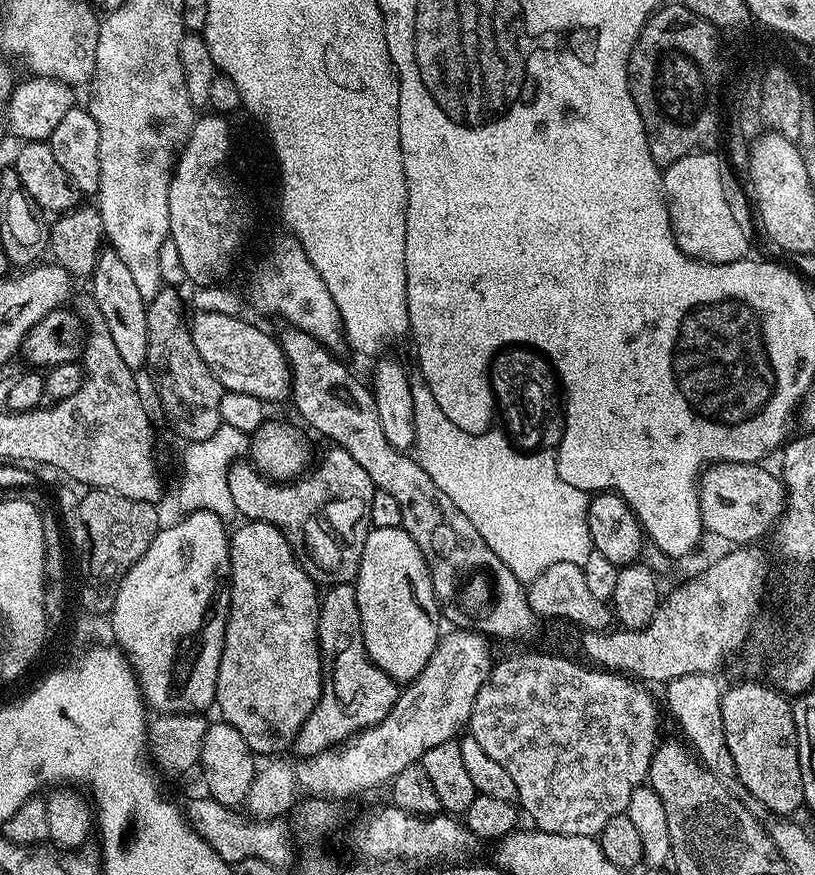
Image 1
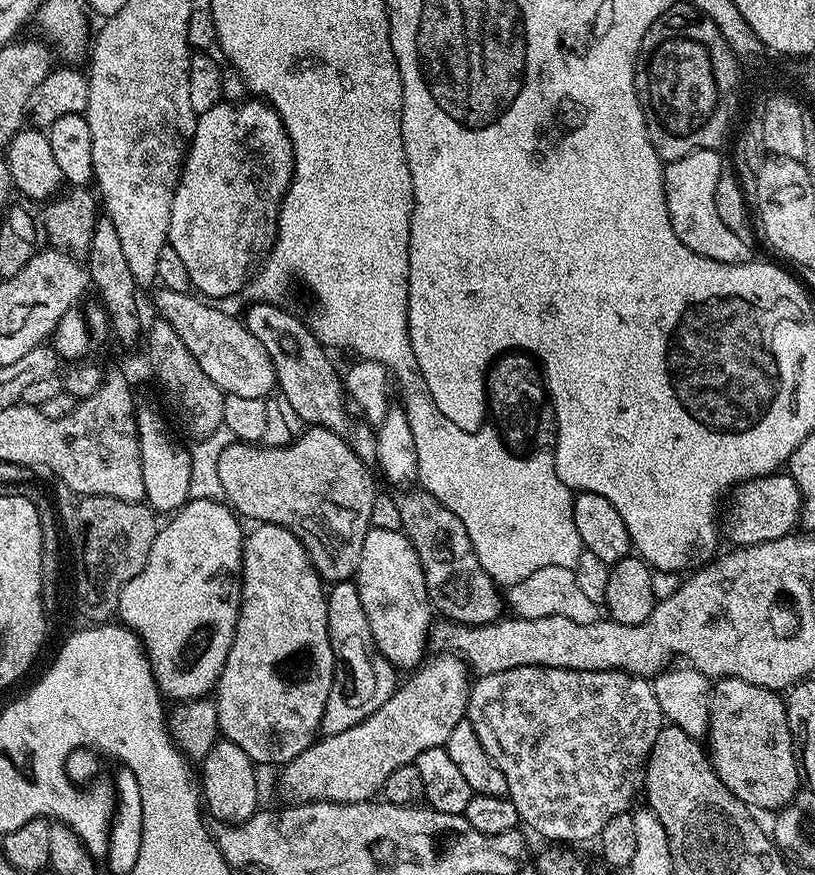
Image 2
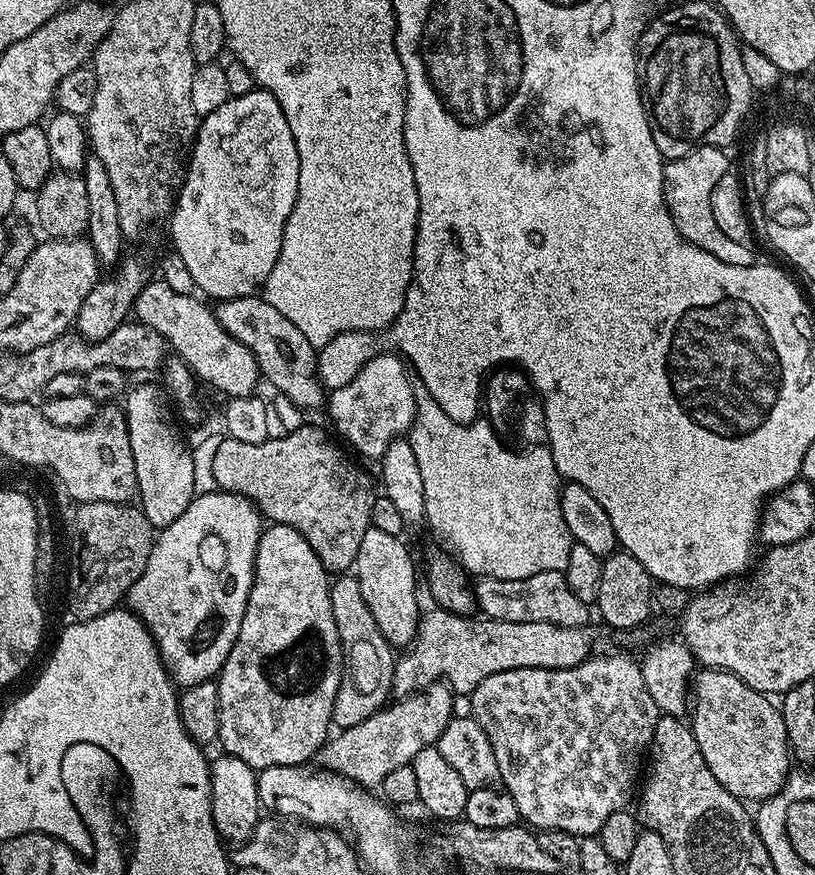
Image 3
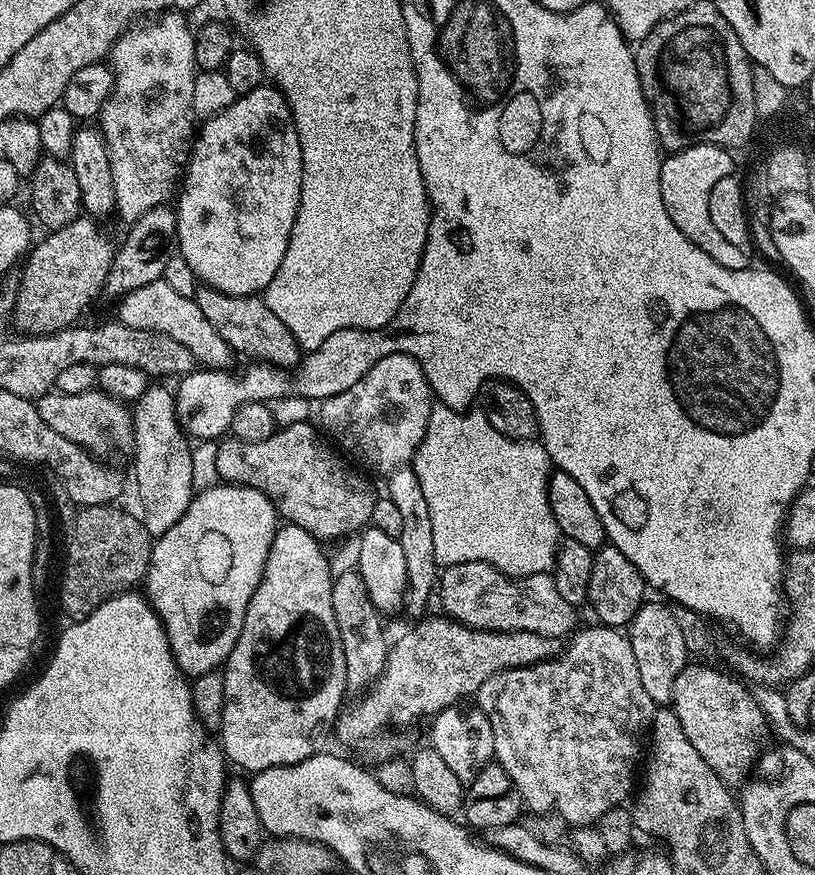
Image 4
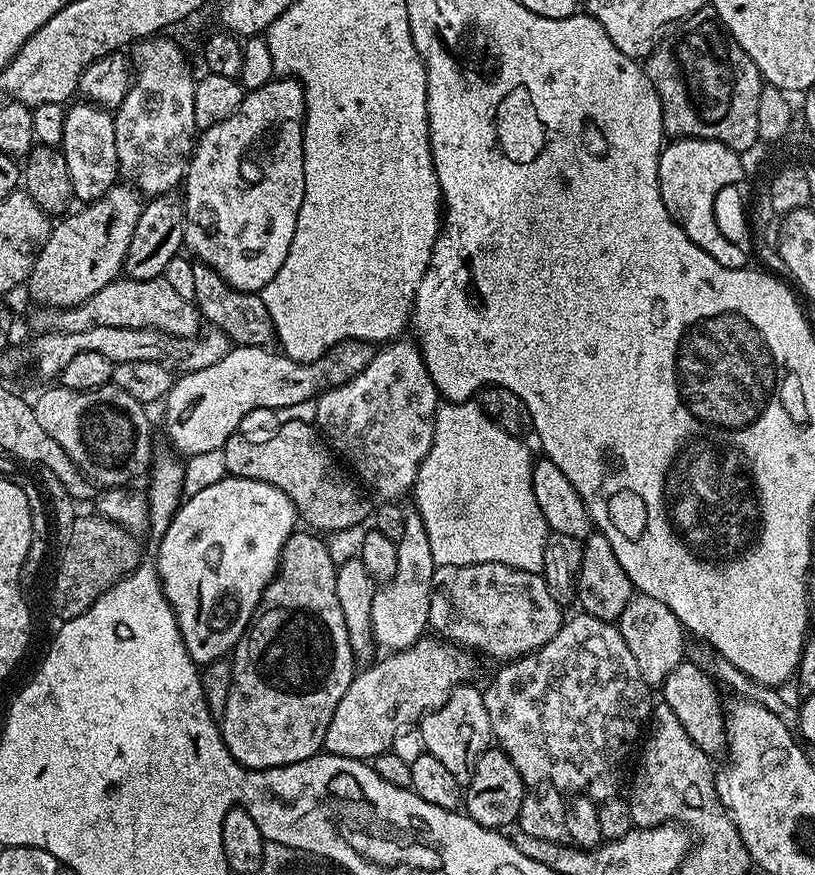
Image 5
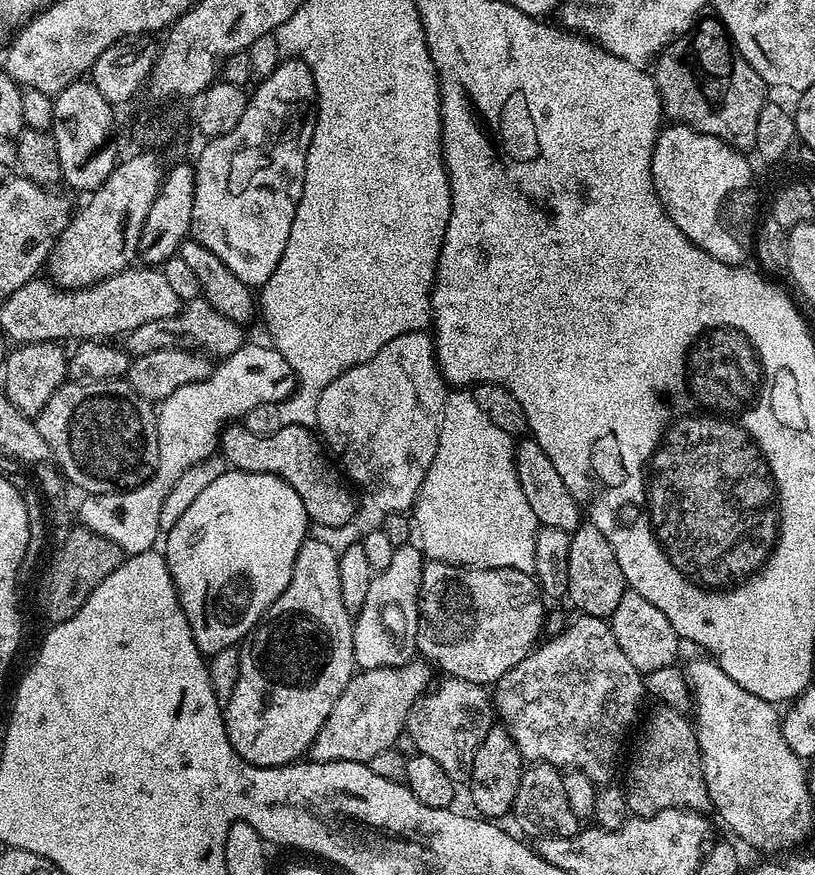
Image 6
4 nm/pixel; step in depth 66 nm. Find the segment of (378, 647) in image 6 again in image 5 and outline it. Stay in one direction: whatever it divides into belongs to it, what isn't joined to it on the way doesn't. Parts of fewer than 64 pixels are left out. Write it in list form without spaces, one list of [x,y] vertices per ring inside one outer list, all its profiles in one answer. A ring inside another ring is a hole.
[[[415,510],[405,511],[406,531],[396,543],[398,566],[389,580],[383,581],[382,587],[374,594],[374,604],[370,606],[370,622],[374,638],[381,649],[401,652],[425,635],[430,614],[430,594],[437,565],[434,554],[430,554],[430,537],[420,513]]]

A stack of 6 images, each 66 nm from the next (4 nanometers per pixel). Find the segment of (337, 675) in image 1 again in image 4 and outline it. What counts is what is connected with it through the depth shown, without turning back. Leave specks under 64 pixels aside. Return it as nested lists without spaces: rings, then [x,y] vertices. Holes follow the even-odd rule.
[[[359,571],[347,572],[335,577],[332,582],[334,598],[334,618],[338,618],[338,634],[342,634],[342,650],[346,654],[346,682],[348,692],[363,693],[371,688],[380,677],[386,666],[389,637],[384,637],[382,614],[370,602],[370,593],[366,590],[366,582],[360,577]]]

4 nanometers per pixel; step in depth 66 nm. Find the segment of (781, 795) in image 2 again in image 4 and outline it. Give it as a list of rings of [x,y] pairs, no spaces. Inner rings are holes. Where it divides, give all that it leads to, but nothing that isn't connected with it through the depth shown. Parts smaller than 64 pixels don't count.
[[[689,662],[674,682],[670,707],[706,766],[725,784],[740,786],[753,775],[752,767],[760,756],[760,742],[764,735],[769,735],[770,725],[752,697],[752,688],[735,675],[727,676],[712,666],[708,662]]]

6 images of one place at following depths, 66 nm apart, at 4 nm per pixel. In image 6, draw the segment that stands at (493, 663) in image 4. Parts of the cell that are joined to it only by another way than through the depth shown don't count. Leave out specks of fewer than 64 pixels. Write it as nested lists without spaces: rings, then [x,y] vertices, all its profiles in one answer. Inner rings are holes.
[[[413,658],[400,668],[357,671],[346,690],[342,690],[342,698],[334,702],[330,718],[326,718],[322,730],[318,730],[310,749],[311,759],[322,764],[339,760],[362,764],[374,758],[374,754],[393,747],[405,731],[414,702],[433,683],[431,671],[433,669],[420,658]]]

